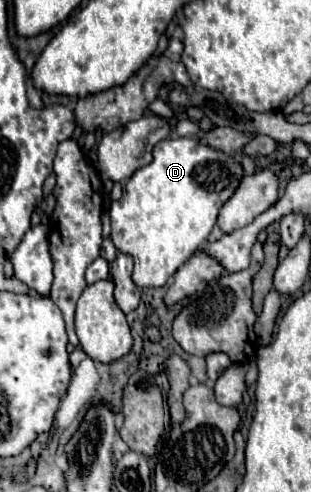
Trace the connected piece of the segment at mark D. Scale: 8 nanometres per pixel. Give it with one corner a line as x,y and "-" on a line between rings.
169,137
153,149
153,161
137,169
123,185
119,201
111,203
111,241
133,257
133,283
161,287
201,247
211,233
221,205
243,177
237,155
201,145
195,137

